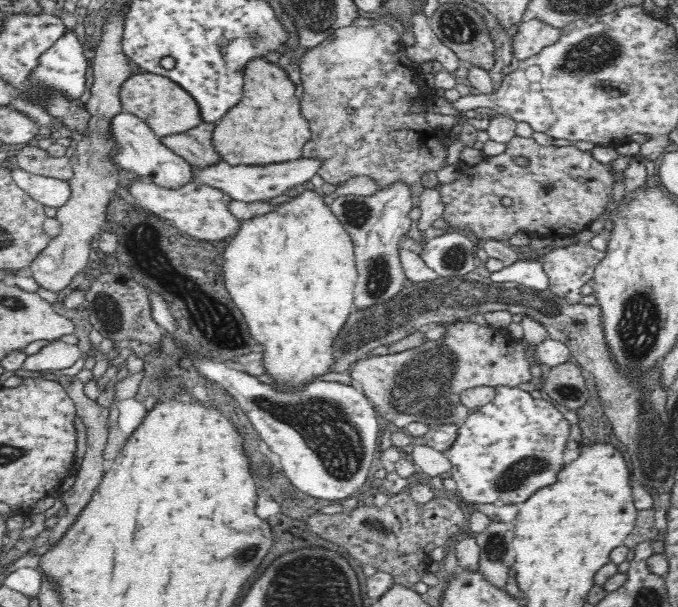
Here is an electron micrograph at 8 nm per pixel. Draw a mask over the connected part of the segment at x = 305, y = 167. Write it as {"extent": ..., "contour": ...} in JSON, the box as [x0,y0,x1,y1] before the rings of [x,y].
{"extent":[192,157,325,202],"contour":[[[300,157],[298,160],[288,162],[268,163],[268,164],[238,164],[232,166],[225,160],[220,159],[210,166],[192,166],[192,181],[202,183],[206,186],[214,187],[224,191],[234,200],[244,202],[256,202],[256,200],[266,200],[274,196],[286,194],[286,190],[300,186],[308,182],[318,169],[324,164],[325,159],[316,157]]]}

